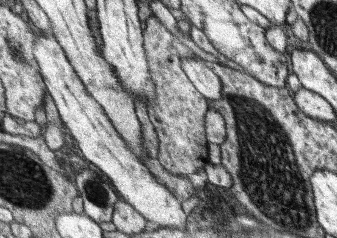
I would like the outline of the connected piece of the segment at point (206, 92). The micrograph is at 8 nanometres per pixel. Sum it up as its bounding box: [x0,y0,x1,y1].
[182,59,222,100]

